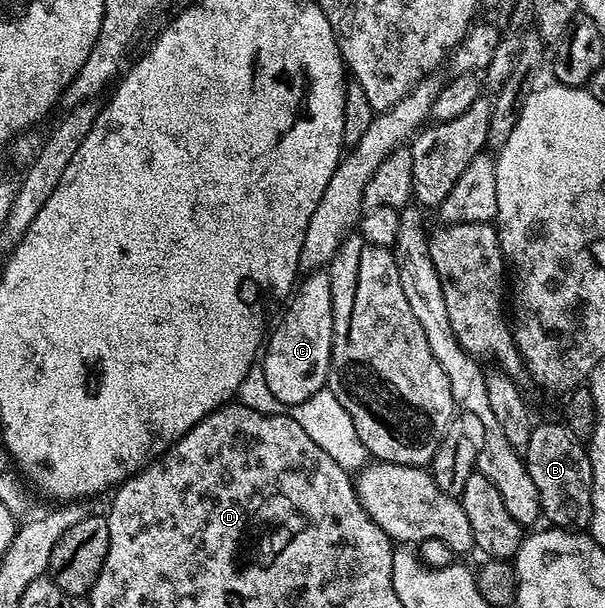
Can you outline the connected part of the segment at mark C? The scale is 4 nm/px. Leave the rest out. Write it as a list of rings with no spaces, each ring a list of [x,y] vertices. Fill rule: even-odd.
[[[318,270],[311,272],[305,280],[304,284],[302,281],[298,285],[297,291],[282,309],[284,312],[279,325],[270,329],[261,356],[265,382],[283,406],[300,404],[320,392],[326,385],[330,370],[333,342],[333,294],[330,278],[326,271]]]

